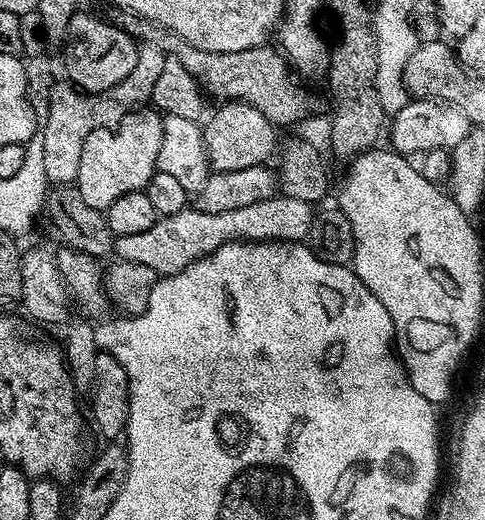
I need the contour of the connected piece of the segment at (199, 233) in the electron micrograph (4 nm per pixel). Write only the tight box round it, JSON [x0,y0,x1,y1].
[114,195,316,275]

